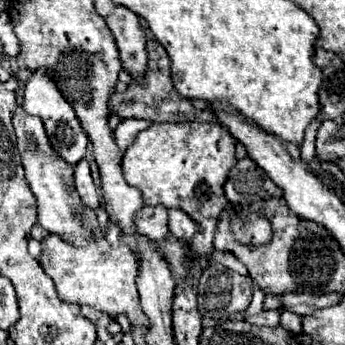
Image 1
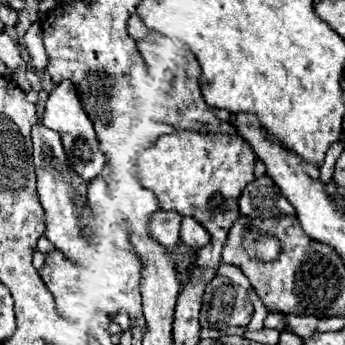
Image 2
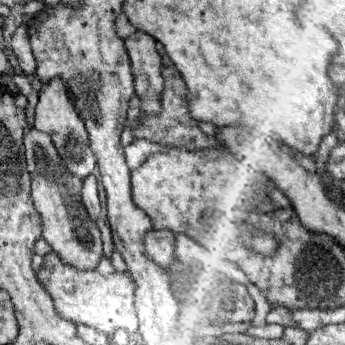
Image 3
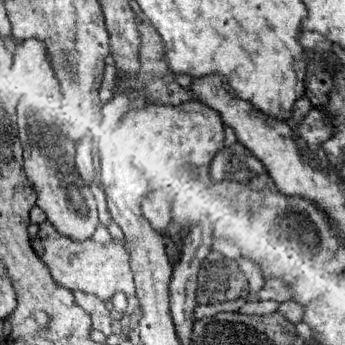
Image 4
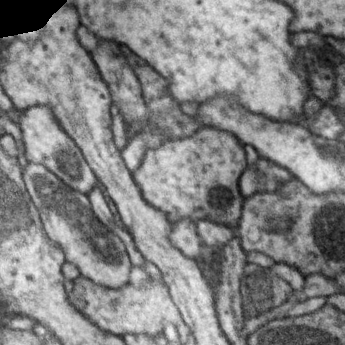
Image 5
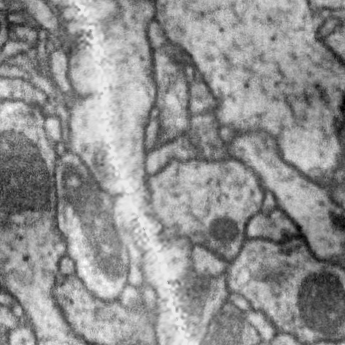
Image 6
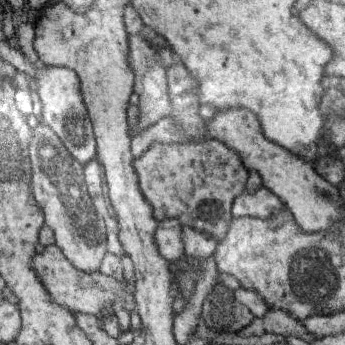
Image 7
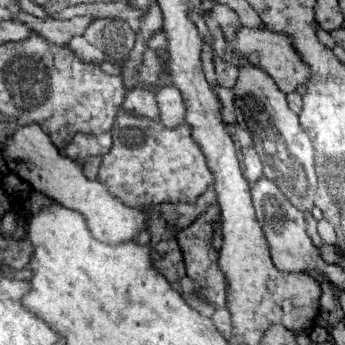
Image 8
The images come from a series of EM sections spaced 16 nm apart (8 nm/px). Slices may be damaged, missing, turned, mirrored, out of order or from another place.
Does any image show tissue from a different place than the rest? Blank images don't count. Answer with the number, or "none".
none

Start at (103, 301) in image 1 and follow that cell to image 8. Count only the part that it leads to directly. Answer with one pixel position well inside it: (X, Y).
(273, 51)

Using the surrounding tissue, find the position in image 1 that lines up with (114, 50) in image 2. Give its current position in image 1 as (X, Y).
(85, 30)

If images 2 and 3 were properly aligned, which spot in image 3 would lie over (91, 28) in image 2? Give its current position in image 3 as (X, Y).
(77, 29)

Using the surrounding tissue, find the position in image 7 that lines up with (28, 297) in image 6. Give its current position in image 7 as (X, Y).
(9, 270)

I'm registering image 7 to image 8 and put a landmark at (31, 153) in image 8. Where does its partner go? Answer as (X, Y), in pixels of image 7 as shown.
(312, 201)

